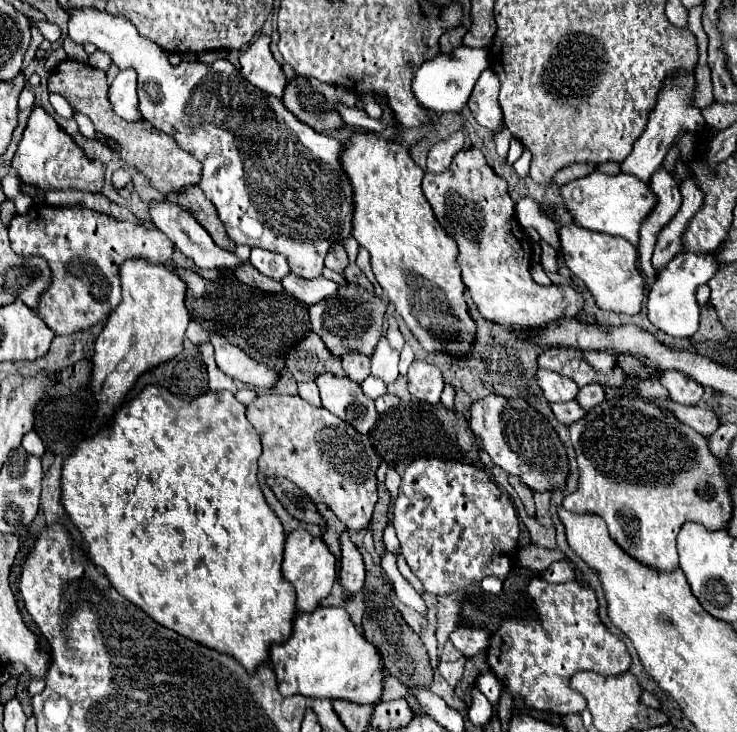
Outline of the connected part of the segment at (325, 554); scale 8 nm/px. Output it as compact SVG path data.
M303 528L287 536L285 554L283 554L283 576L293 584L297 592L297 610L313 612L319 606L319 602L331 592L331 586L337 578L335 564L337 564L337 558L331 554L327 544L319 536L311 536Z

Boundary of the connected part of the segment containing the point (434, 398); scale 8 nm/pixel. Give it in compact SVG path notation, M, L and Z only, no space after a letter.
M413 360L407 372L407 378L409 378L409 394L415 400L439 404L439 398L443 392L443 376L437 366Z

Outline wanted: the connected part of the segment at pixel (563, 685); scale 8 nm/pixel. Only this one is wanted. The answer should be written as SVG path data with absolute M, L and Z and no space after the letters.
M533 576L527 586L531 610L523 620L501 620L489 638L487 662L491 672L501 680L513 700L521 698L525 706L553 714L581 714L587 708L585 698L569 686L575 672L591 670L597 674L625 674L631 656L625 642L613 636L597 614L597 594L579 582L549 584L541 576Z

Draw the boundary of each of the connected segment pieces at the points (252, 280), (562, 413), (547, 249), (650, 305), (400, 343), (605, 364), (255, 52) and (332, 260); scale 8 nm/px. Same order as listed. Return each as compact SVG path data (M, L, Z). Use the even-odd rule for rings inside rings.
M249 262L243 264L243 266L237 266L237 268L233 270L233 274L235 274L235 278L237 278L239 282L243 282L243 284L247 284L247 286L251 286L251 288L259 288L259 290L265 290L265 292L279 292L279 290L283 290L281 282L259 274L259 270L255 270Z
M571 400L571 402L565 402L565 404L551 404L551 408L553 408L557 420L567 424L567 426L585 416L585 410L577 404L577 400Z
M541 240L541 248L543 248L543 256L541 256L541 266L545 272L557 272L557 252L553 246L549 246L547 242Z
M677 254L663 270L659 270L657 280L651 284L647 298L647 318L649 322L675 338L691 338L699 328L701 306L695 300L695 288L707 284L717 272L719 264L715 258L703 258L703 254Z
M390 317L388 319L388 323L389 329L387 330L386 337L389 341L390 346L400 353L404 346L405 340L402 339L403 335L398 328L398 324L395 318Z
M585 350L583 354L587 354L587 360L597 368L597 370L613 370L615 368L615 358L607 352L589 352Z
M259 34L253 44L247 46L247 50L239 56L241 74L259 90L281 98L287 78L281 70L281 64L271 54L269 42L269 34Z
M337 246L335 250L331 250L331 254L327 254L327 258L325 258L325 266L339 274L343 274L347 264L349 264L349 260L347 260L347 252L343 246Z

